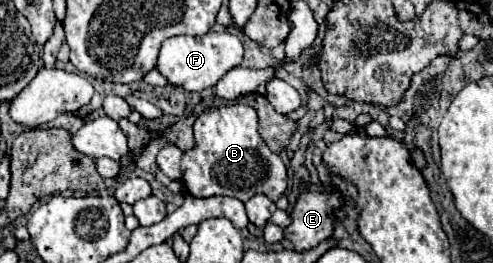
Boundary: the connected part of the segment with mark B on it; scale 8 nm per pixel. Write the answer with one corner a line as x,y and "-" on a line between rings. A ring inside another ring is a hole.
228,105
204,109
194,121
196,145
182,155
182,173
186,173
186,189
192,197
232,195
248,201
256,193
264,193
276,201
288,185
282,159
264,145
258,133
258,115
250,105

